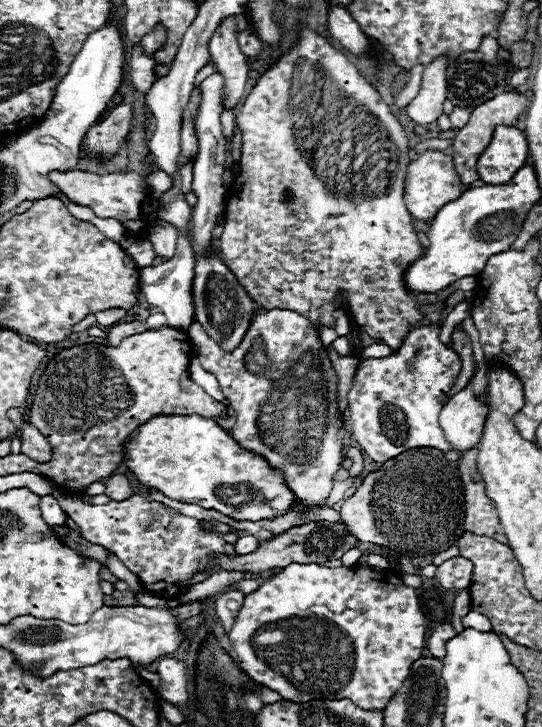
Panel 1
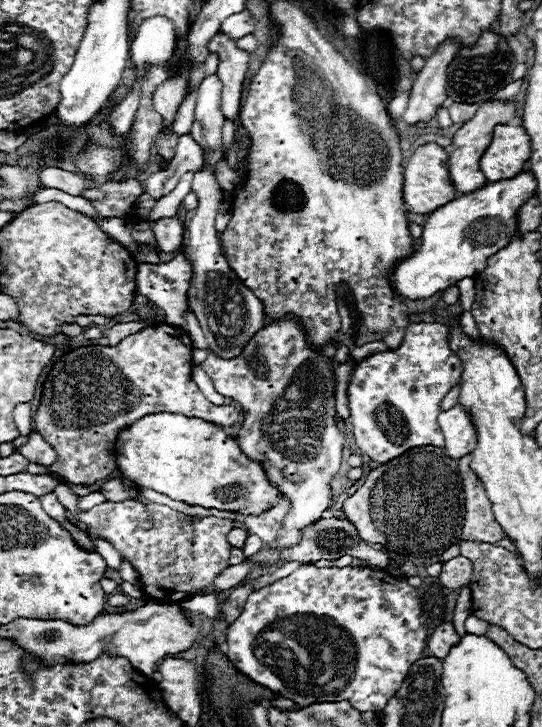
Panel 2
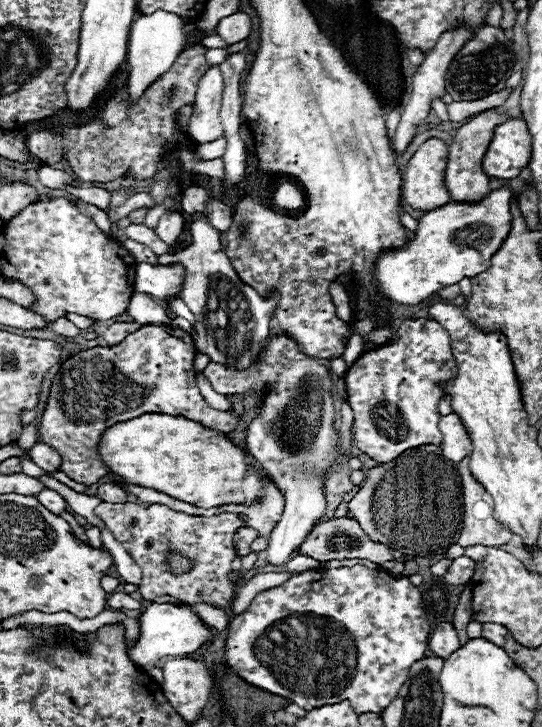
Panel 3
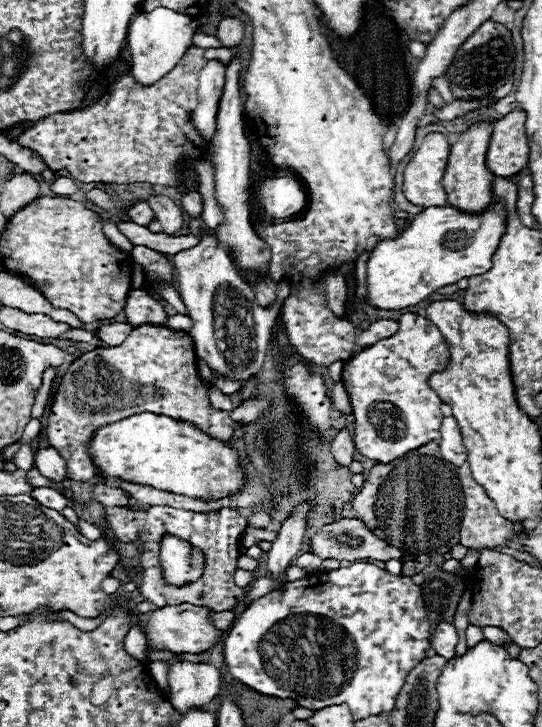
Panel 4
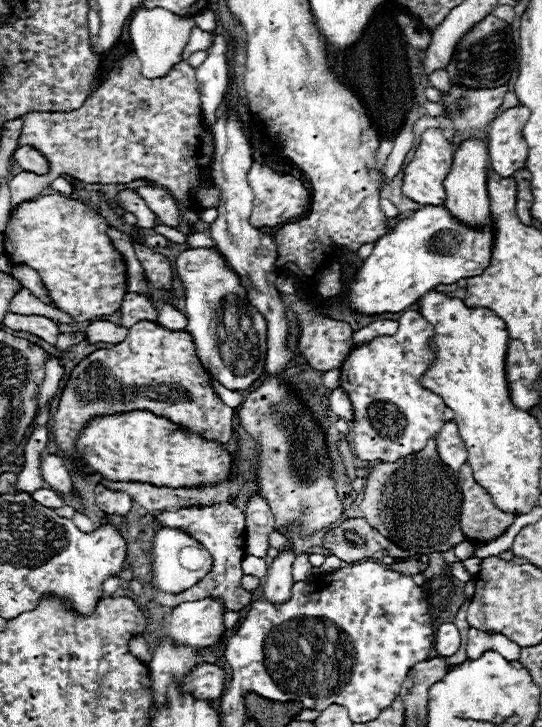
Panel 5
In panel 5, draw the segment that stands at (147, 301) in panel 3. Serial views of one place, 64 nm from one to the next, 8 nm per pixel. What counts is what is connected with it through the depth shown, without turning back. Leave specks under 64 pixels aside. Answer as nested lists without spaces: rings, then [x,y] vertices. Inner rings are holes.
[[[127,292],[122,302],[120,326],[130,328],[130,326],[134,326],[140,320],[156,322],[156,312],[154,312],[150,300],[146,300],[142,294]]]

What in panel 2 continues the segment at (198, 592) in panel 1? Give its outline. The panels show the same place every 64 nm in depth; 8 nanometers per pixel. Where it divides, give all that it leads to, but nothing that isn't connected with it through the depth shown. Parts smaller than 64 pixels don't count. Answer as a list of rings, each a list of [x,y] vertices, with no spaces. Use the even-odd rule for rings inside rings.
[[[244,560],[244,562],[240,562],[238,566],[232,566],[232,570],[226,568],[226,570],[214,580],[214,586],[216,586],[218,590],[230,590],[232,586],[240,584],[240,582],[248,576],[250,570],[252,570],[252,562],[250,562],[250,560]]]

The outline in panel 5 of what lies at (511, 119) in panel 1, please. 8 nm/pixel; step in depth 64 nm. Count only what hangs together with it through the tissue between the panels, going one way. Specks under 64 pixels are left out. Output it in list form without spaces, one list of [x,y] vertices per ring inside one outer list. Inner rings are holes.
[[[466,140],[454,152],[452,168],[444,180],[446,200],[444,208],[464,226],[482,228],[488,224],[490,218],[490,200],[486,190],[486,168],[488,168],[488,146],[486,140]]]

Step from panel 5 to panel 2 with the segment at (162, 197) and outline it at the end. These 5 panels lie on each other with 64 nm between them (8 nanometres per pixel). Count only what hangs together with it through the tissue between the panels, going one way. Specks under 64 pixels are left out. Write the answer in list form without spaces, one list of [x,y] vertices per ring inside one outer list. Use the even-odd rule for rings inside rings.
[[[178,216],[160,218],[156,224],[152,224],[152,232],[156,236],[156,242],[158,242],[160,250],[162,252],[172,252],[182,244],[184,232],[186,232],[186,224]]]

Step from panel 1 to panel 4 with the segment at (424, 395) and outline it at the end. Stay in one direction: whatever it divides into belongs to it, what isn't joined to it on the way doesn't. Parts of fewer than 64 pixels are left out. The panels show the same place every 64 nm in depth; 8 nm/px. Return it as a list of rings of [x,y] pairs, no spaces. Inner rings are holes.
[[[406,312],[400,318],[400,328],[394,336],[378,340],[376,344],[356,352],[350,360],[344,362],[342,384],[350,396],[352,414],[354,414],[354,430],[352,430],[354,448],[362,456],[388,464],[400,458],[402,454],[440,438],[440,424],[444,418],[440,412],[442,400],[426,382],[434,372],[444,370],[446,362],[448,362],[448,346],[440,330],[430,320],[412,312]]]

